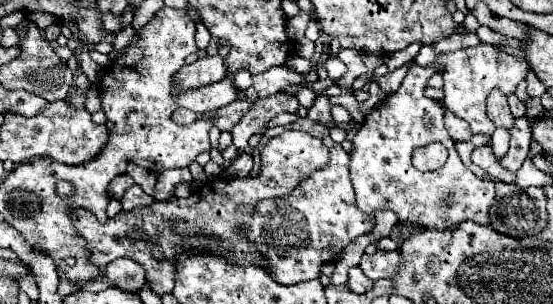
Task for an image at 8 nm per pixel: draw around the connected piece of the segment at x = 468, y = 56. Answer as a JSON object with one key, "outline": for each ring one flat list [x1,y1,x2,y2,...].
{"outline":[[491,44,461,48,461,50,449,52,449,54,437,54,431,46,423,46,419,50,419,56,415,58,415,62,421,64,421,66,427,66,427,64,435,62,435,64,441,64,445,68,445,72,443,72,443,80,445,80,443,92,447,88,447,92,445,92,447,96,443,98,443,104,455,116,463,118,471,126,473,134,485,134,485,136,491,136,493,130,495,130,495,124,489,120,489,116,485,112,485,102,487,102,489,92,497,88,505,96,515,94,515,88,519,86,519,82,525,78,527,70,529,70,525,60,521,60,517,56,511,56,511,54,505,54]]}

